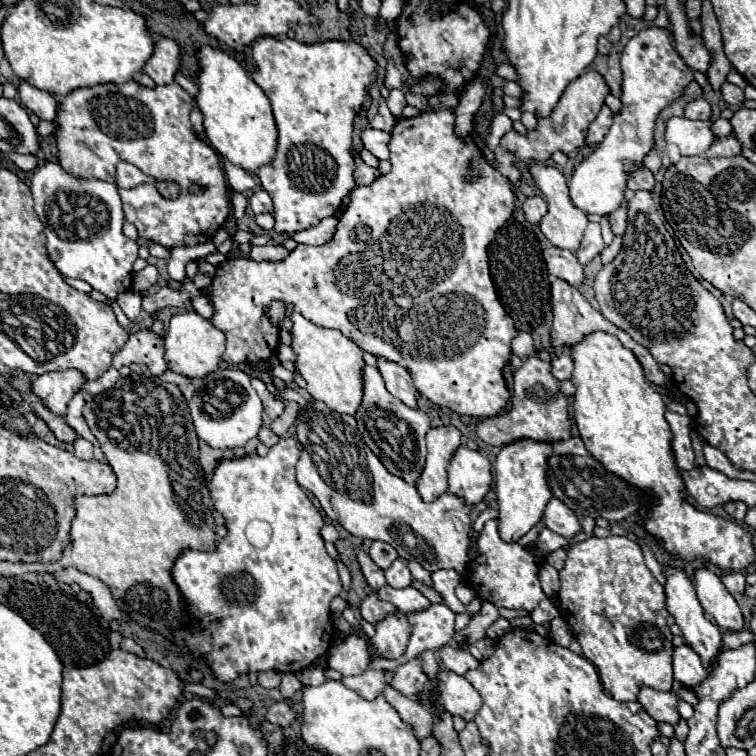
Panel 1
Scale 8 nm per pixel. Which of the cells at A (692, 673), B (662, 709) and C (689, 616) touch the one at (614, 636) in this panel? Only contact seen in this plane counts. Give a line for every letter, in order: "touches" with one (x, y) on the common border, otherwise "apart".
A: touches (672, 664)
B: touches (653, 689)
C: touches (664, 600)

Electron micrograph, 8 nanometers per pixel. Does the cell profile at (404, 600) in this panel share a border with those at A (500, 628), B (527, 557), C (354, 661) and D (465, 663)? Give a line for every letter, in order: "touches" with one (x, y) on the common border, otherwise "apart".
A: apart
B: apart
C: apart
D: apart

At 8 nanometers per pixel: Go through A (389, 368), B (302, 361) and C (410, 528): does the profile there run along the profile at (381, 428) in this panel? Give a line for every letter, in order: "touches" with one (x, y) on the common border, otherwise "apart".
A: touches (391, 393)
B: touches (362, 388)
C: touches (377, 456)

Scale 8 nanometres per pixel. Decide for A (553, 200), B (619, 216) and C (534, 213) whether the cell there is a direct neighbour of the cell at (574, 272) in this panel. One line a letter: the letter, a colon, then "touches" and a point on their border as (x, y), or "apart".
A: touches (561, 248)
B: apart
C: apart

